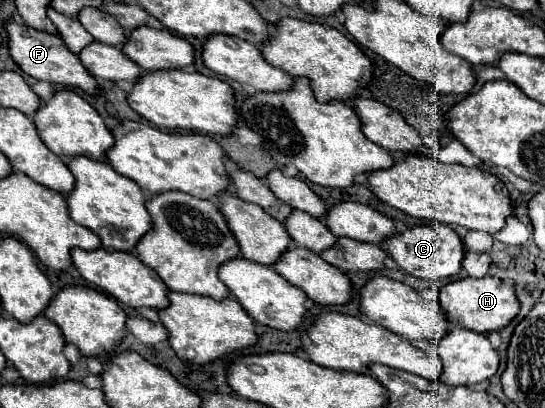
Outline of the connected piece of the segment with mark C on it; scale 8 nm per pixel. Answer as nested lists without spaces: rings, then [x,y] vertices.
[[[429,223],[429,225],[415,225],[405,229],[403,233],[395,233],[383,241],[385,251],[389,257],[409,275],[421,279],[443,279],[449,275],[457,275],[461,269],[463,259],[463,243],[459,235],[443,223]]]

